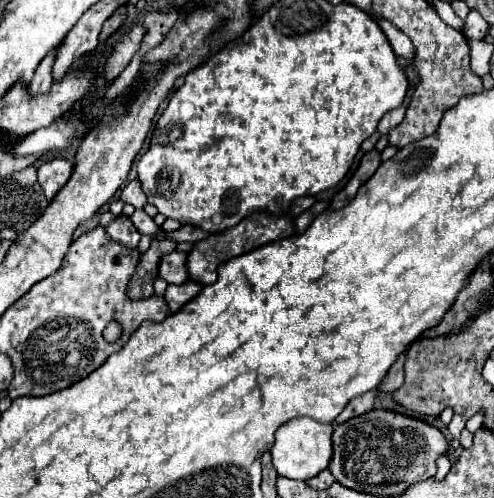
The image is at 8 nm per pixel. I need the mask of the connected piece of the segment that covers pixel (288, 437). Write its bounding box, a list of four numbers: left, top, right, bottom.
[271,417,333,481]

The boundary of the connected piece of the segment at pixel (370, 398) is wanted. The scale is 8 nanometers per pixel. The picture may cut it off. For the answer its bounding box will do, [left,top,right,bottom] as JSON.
[335,389,377,425]

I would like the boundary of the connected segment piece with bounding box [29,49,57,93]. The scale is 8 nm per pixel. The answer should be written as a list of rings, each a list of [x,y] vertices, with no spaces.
[[[53,49],[53,53],[45,55],[45,61],[41,61],[41,65],[39,65],[37,71],[35,71],[33,81],[29,83],[31,93],[47,93],[47,91],[49,91],[49,87],[51,87],[51,83],[53,83],[51,69],[53,69],[55,57],[57,57],[57,49]]]

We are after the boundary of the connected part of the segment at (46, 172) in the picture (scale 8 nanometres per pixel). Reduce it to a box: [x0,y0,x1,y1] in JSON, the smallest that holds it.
[37,159,73,201]

